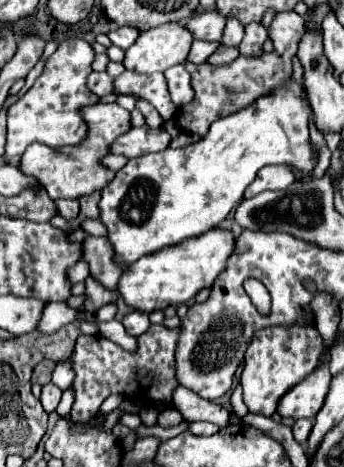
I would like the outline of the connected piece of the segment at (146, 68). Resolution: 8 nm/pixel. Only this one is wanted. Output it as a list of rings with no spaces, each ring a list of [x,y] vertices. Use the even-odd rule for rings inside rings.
[[[180,22],[144,30],[136,44],[126,50],[124,66],[140,74],[166,72],[170,66],[186,60],[192,42],[192,32]]]

